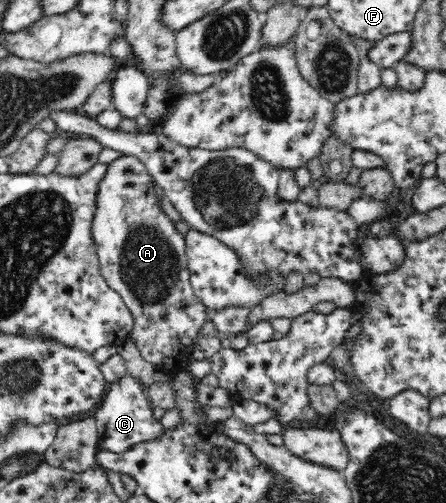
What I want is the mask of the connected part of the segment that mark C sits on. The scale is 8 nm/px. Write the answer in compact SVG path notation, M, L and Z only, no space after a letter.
M130 376L109 384L100 406L94 412L97 422L99 447L110 452L122 454L140 442L158 439L165 428L152 415L152 406L146 397L145 386Z

